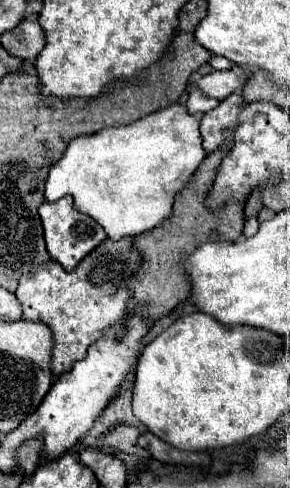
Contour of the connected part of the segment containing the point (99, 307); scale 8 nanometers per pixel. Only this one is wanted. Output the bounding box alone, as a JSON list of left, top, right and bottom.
[16,237,142,377]

